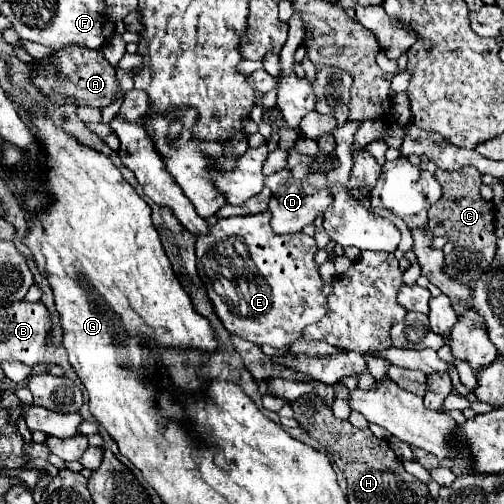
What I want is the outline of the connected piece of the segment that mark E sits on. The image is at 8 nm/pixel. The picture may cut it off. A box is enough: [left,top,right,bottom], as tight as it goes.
[196,211,330,349]

